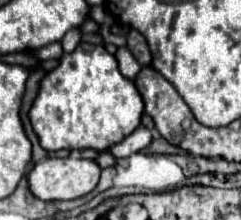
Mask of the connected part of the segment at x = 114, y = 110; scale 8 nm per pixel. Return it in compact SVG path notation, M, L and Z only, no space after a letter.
M80 43L72 53L64 53L62 63L42 79L30 121L46 151L94 149L106 153L142 125L142 113L144 101L136 85L120 73L116 57L104 45Z

